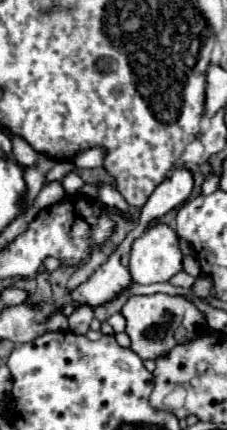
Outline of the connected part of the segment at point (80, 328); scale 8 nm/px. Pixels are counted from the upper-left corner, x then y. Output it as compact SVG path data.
M78 307L78 311L74 311L74 315L68 317L70 331L74 331L76 335L86 335L88 329L90 329L92 317L94 317L94 309L92 307Z

